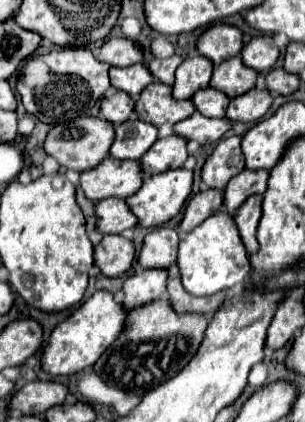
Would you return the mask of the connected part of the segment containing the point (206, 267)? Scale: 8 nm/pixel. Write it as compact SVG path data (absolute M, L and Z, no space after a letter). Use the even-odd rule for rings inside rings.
M218 212L188 232L188 236L180 242L178 266L182 284L192 296L210 296L220 290L234 290L244 286L250 274L250 262L234 218L228 216L228 212Z

